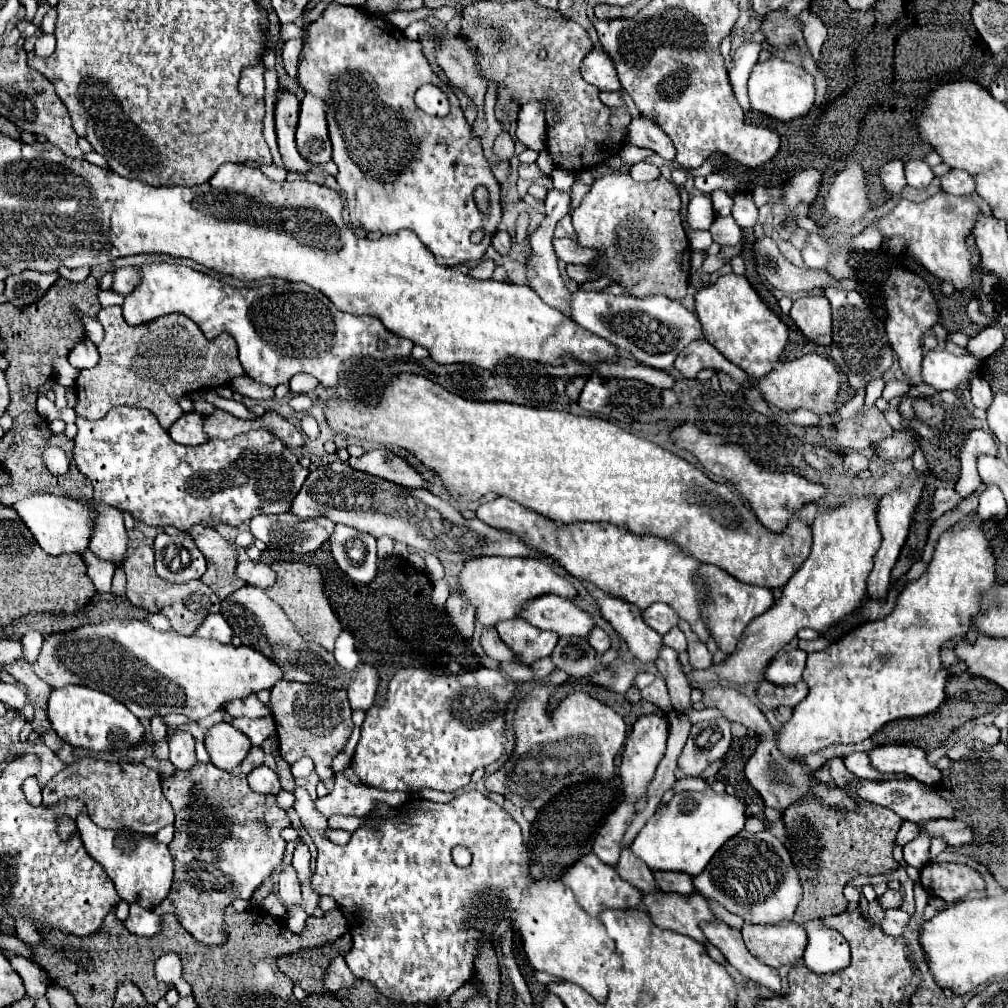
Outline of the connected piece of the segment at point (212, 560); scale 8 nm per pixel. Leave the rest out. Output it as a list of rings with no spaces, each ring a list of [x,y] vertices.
[[[200,524],[190,528],[190,536],[208,562],[208,570],[200,580],[210,586],[220,600],[226,600],[226,596],[230,596],[234,590],[246,586],[246,582],[238,580],[234,574],[238,564],[238,550],[232,542],[222,538],[214,528]]]

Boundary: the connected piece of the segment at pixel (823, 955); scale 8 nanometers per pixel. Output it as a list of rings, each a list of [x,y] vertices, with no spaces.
[[[820,920],[804,924],[808,932],[808,946],[804,964],[816,974],[834,974],[850,966],[850,948],[840,932],[824,926]]]

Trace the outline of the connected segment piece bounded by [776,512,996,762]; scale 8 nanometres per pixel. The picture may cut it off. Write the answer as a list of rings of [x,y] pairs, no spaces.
[[[978,512],[964,516],[952,530],[946,530],[938,538],[928,570],[918,580],[906,584],[888,616],[874,622],[864,622],[834,642],[830,648],[808,654],[804,682],[808,684],[810,694],[794,708],[794,716],[778,732],[776,744],[782,756],[792,762],[802,762],[808,754],[832,746],[834,742],[862,742],[878,732],[886,722],[924,716],[938,710],[946,698],[944,688],[948,680],[948,670],[942,666],[940,650],[948,640],[966,636],[972,622],[970,618],[980,612],[980,600],[984,592],[996,584],[994,566],[996,556],[992,552],[986,530],[982,528],[982,518]]]

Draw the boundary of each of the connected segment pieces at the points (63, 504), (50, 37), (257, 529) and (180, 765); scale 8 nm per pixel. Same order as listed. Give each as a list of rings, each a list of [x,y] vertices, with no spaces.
[[[32,494],[12,504],[12,508],[22,518],[26,528],[34,534],[36,542],[46,554],[50,556],[60,556],[64,552],[82,554],[88,548],[94,514],[86,504],[64,496],[54,496],[54,494]]]
[[[38,34],[36,38],[36,46],[34,46],[34,54],[40,58],[48,58],[54,54],[56,48],[56,38],[54,34]]]
[[[288,514],[278,516],[254,516],[250,520],[250,532],[254,538],[266,542],[270,548],[290,550],[296,554],[316,552],[334,532],[334,522],[326,518],[296,520],[286,518]]]
[[[174,730],[168,738],[170,744],[170,762],[178,770],[190,770],[190,766],[196,764],[196,752],[194,752],[194,738],[186,730]]]

